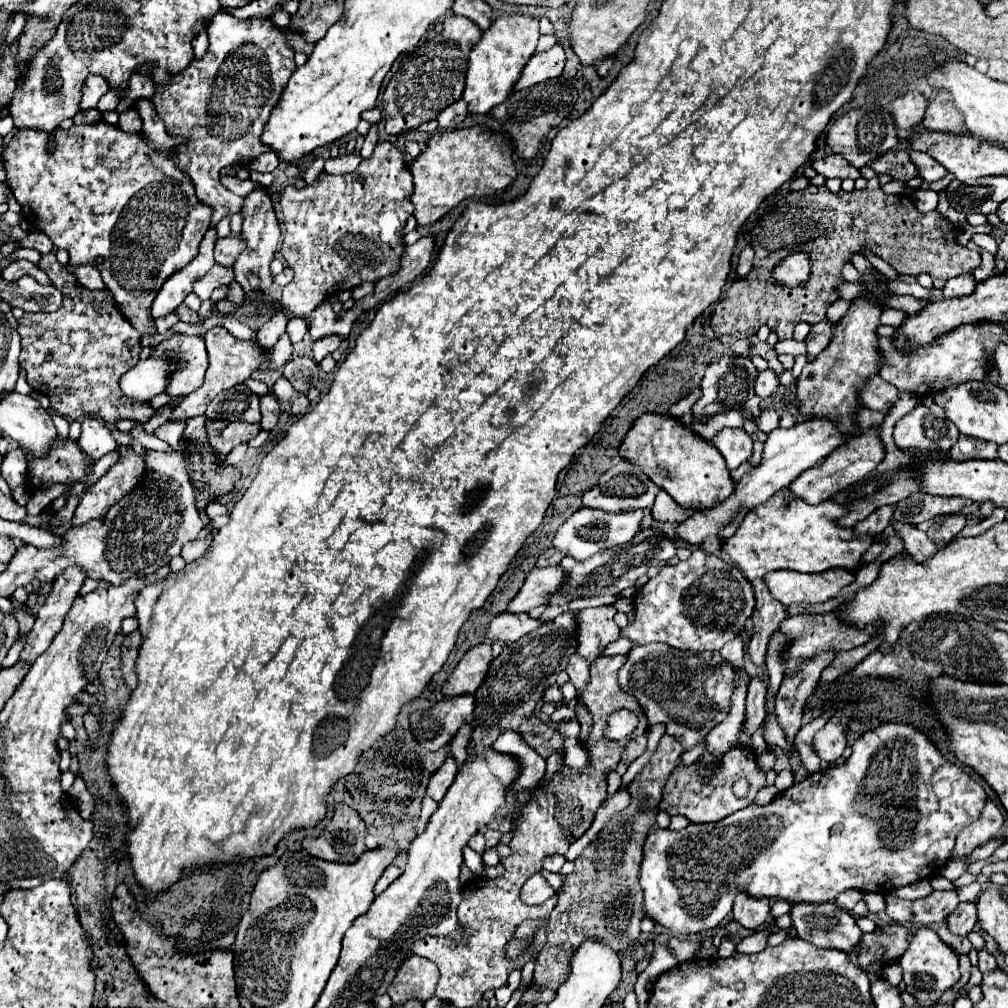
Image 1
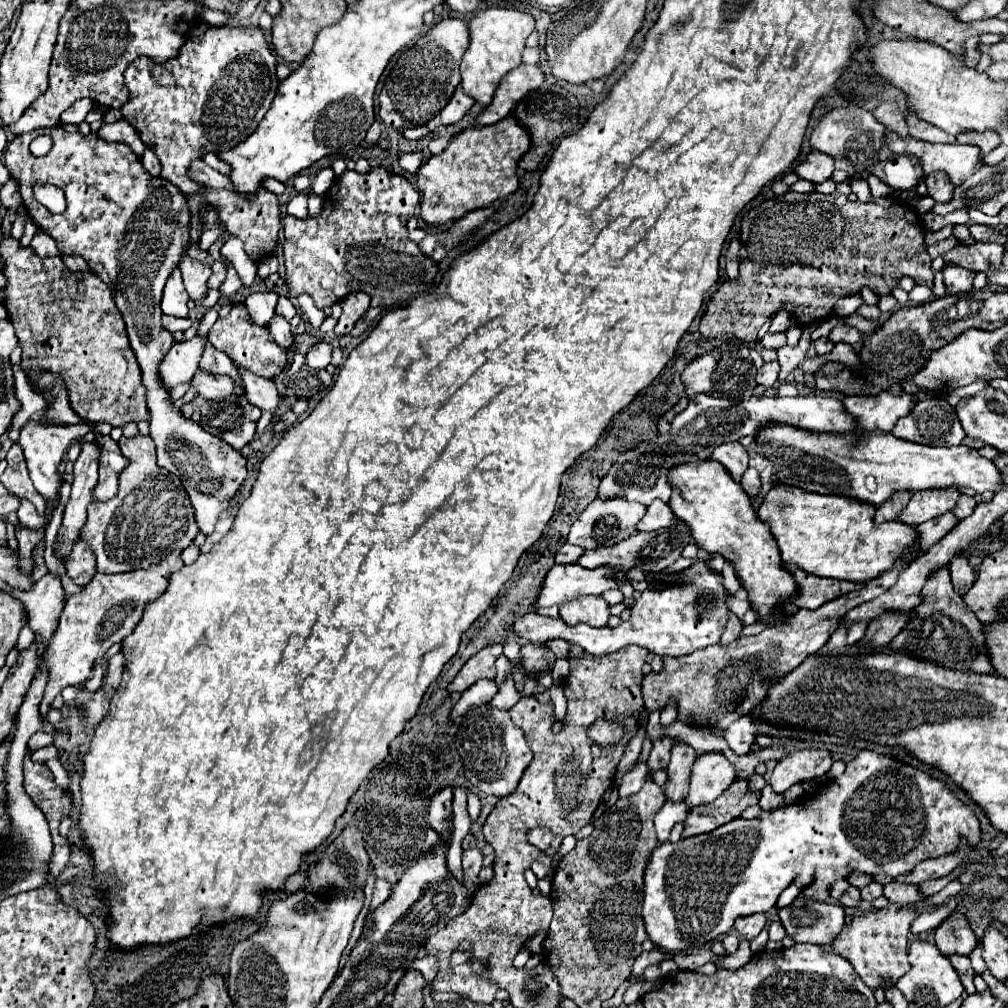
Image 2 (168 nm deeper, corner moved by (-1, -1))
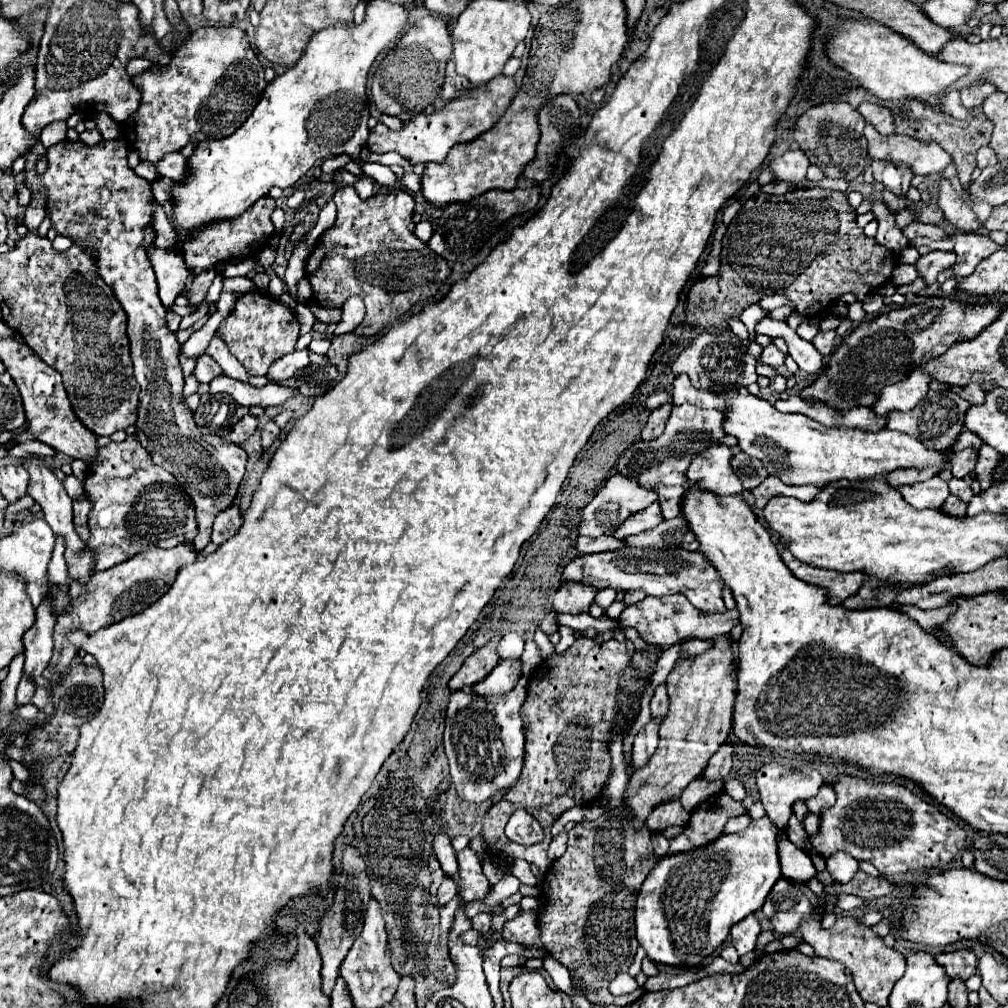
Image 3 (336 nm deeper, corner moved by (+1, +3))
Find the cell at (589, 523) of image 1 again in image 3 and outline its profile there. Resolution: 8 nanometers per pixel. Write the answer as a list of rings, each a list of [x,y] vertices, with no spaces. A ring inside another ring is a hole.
[[[614,475],[610,477],[604,487],[596,493],[596,497],[582,509],[582,521],[578,525],[578,533],[580,535],[588,535],[588,537],[600,537],[600,535],[612,535],[614,529],[618,529],[618,525],[622,521],[626,521],[632,513],[638,513],[642,509],[646,509],[650,503],[658,501],[658,495],[652,491],[642,489],[634,479],[630,477],[622,477],[622,475]]]

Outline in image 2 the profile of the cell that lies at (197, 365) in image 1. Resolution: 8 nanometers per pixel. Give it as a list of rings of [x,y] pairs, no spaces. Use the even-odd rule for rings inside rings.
[[[196,371],[190,385],[208,401],[220,401],[230,395],[246,395],[244,387],[238,385],[230,375],[210,375],[206,371]]]

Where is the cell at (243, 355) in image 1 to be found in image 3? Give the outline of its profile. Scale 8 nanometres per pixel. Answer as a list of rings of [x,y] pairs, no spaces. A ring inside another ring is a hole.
[[[250,291],[236,299],[232,313],[220,323],[216,333],[218,337],[222,337],[230,353],[246,367],[250,375],[266,375],[266,369],[270,369],[270,365],[278,361],[278,357],[294,351],[300,335],[298,329],[300,325],[296,321],[296,315],[280,305],[278,299],[268,293]]]

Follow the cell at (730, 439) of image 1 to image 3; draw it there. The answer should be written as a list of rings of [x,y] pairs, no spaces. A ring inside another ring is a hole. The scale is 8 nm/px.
[[[720,443],[708,447],[706,453],[698,455],[690,463],[688,481],[700,483],[702,489],[716,495],[734,495],[744,491],[732,467],[732,449]]]

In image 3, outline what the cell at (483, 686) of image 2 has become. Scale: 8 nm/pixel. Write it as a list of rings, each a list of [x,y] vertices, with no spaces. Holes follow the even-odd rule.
[[[502,661],[502,663],[498,663],[498,667],[492,669],[492,673],[484,681],[476,683],[472,687],[472,691],[478,693],[478,695],[504,695],[504,693],[510,693],[520,675],[522,675],[520,661]]]

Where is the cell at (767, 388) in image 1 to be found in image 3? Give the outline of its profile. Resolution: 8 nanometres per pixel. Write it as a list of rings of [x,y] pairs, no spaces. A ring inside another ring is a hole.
[[[768,345],[768,347],[764,347],[764,351],[762,351],[760,359],[762,359],[762,363],[764,363],[764,365],[780,367],[780,365],[784,365],[786,355],[784,355],[782,351],[778,351],[778,349],[776,349],[776,345]]]

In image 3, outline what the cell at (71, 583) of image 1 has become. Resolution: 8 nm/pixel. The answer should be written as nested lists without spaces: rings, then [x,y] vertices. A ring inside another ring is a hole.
[[[82,497],[78,501],[74,501],[74,529],[78,533],[80,539],[88,539],[90,531],[88,531],[88,511],[90,511],[90,501],[88,497]]]

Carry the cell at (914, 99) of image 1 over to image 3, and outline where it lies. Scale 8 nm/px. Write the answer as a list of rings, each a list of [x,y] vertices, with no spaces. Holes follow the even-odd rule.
[[[862,103],[862,105],[858,105],[858,111],[882,135],[894,135],[894,117],[888,107],[876,105],[876,103]]]

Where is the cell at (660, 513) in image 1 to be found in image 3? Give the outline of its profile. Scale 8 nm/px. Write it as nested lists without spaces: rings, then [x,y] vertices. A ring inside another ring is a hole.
[[[654,501],[650,507],[634,513],[632,517],[628,517],[616,531],[614,531],[614,537],[616,539],[622,539],[622,537],[628,537],[628,535],[636,535],[636,533],[642,533],[642,531],[648,531],[648,529],[654,529],[656,525],[660,525],[662,521],[662,509],[658,509],[658,503]]]

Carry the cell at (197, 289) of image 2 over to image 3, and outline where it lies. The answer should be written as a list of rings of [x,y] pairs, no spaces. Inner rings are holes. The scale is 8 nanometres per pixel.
[[[156,207],[154,211],[154,229],[156,229],[156,247],[178,249],[178,235],[170,225],[162,207]]]

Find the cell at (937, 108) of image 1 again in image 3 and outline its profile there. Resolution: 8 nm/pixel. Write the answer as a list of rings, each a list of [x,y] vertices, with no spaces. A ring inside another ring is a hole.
[[[902,101],[900,109],[894,111],[894,121],[896,121],[896,133],[900,133],[900,135],[910,135],[914,139],[940,143],[942,149],[946,149],[952,155],[954,165],[958,167],[958,177],[966,185],[970,183],[970,175],[976,169],[976,151],[982,145],[990,143],[992,129],[994,129],[992,121],[986,119],[984,115],[974,117],[974,119],[966,119],[966,121],[958,119],[958,127],[956,127],[952,117],[948,117],[948,115],[944,115],[940,111],[934,111],[928,105],[922,105],[920,101]]]

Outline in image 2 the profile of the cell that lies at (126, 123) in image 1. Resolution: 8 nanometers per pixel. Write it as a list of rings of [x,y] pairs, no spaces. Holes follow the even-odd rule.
[[[120,119],[120,121],[116,121],[116,123],[110,123],[110,125],[102,125],[98,131],[96,131],[96,135],[102,139],[106,139],[106,141],[122,141],[122,143],[126,143],[126,145],[130,145],[132,147],[132,151],[138,155],[138,157],[142,157],[142,153],[144,153],[144,149],[146,149],[146,145],[140,141],[140,135],[136,133],[136,129],[128,123],[128,121],[124,121],[124,119]]]

